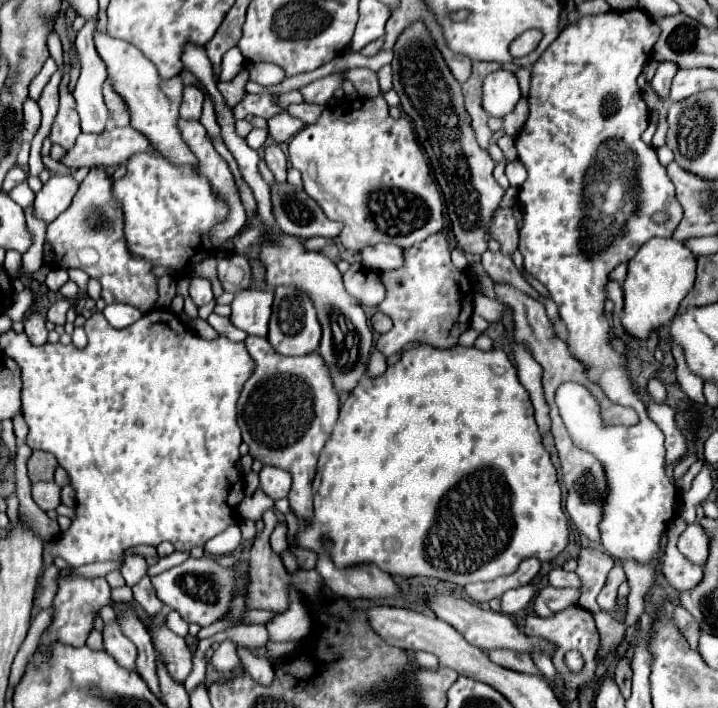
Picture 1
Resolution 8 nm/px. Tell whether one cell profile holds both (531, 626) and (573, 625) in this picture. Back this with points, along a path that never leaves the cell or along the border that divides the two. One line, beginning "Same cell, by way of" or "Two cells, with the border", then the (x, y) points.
Same cell, by way of (552, 627)

